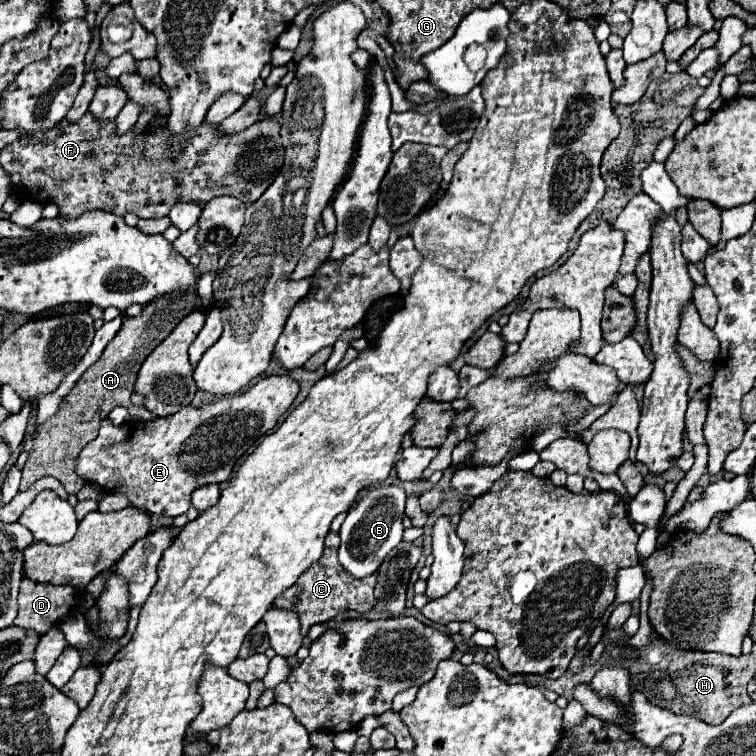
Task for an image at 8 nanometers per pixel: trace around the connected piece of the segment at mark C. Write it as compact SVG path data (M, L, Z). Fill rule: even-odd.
M330 532L326 536L322 558L316 564L312 564L308 568L308 572L304 572L296 580L296 584L292 584L292 588L288 588L284 594L280 594L274 600L274 606L294 610L300 616L302 634L306 634L312 624L332 620L336 614L340 614L344 610L356 610L360 614L372 610L372 604L374 604L372 592L374 592L374 584L376 584L376 574L366 576L364 580L356 580L356 578L348 576L344 572L342 564L338 562L338 546L340 546L340 536L336 532Z

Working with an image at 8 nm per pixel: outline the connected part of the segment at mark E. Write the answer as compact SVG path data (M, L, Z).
M266 376L244 394L226 396L198 408L188 404L166 418L124 422L120 426L104 418L98 436L76 456L76 474L86 484L94 484L104 492L126 496L132 506L156 516L174 518L192 506L190 494L196 488L230 478L238 458L276 426L298 390L298 382L290 376Z

